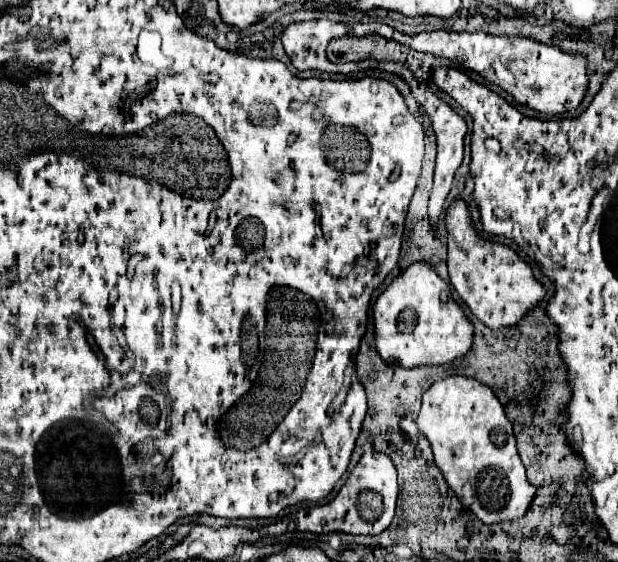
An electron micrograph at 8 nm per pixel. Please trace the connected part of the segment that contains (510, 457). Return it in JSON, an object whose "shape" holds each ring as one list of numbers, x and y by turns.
{"shape":[[452,375,446,379,438,379,422,397,422,409,418,415,418,429,428,437,436,465,444,473,446,483,456,491,460,503,470,509,482,523,502,523,514,521,526,515,536,495,536,487,528,483,526,469,520,461,516,451,516,439,512,431,512,423,504,415,500,401,496,399,494,391,472,377]]}

